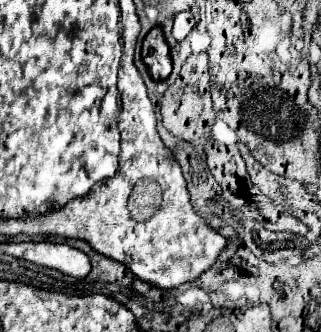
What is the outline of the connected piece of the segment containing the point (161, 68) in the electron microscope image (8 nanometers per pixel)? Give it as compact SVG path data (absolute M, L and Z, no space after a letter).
M148 60L148 64L152 66L150 72L154 72L154 80L164 80L168 78L168 74L172 72L172 60Z

